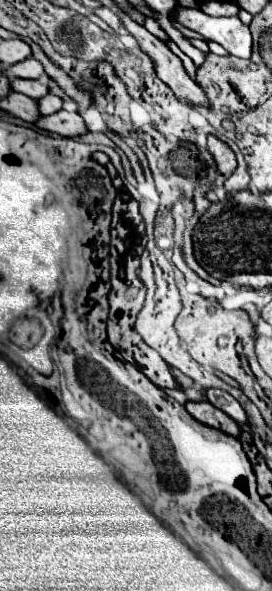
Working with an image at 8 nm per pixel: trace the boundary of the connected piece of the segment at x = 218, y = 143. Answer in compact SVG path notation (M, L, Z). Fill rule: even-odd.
M208 136L206 148L208 148L208 152L212 154L212 158L214 158L214 162L216 162L216 170L218 170L218 174L220 174L220 180L214 182L212 188L220 188L220 186L224 184L222 180L226 180L226 174L232 174L232 170L236 168L236 158L234 158L232 150L230 150L222 140L218 140L216 136Z

